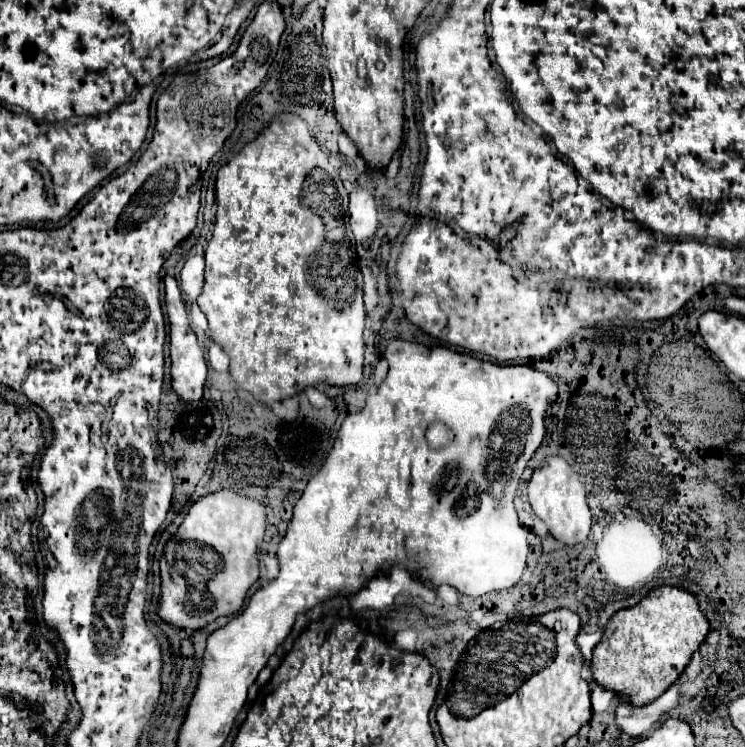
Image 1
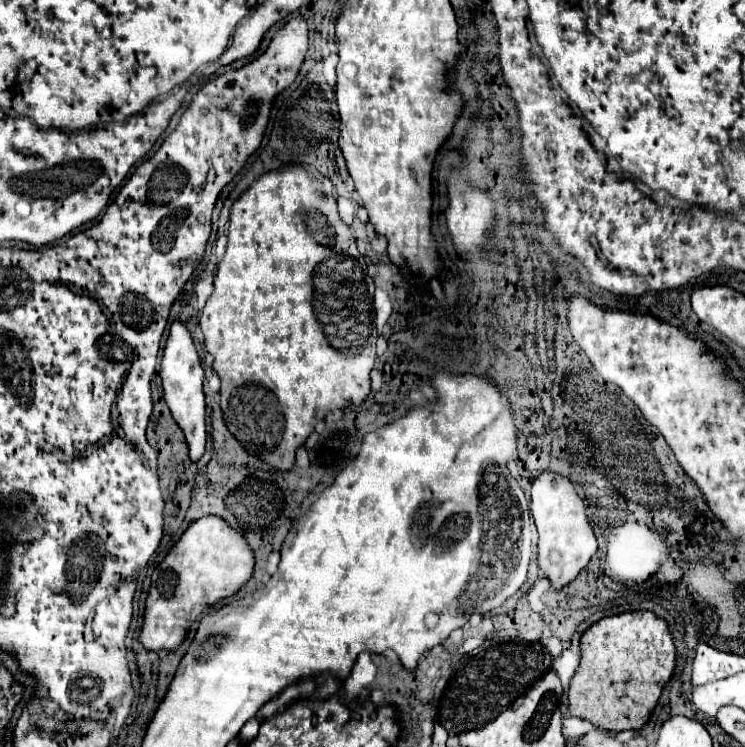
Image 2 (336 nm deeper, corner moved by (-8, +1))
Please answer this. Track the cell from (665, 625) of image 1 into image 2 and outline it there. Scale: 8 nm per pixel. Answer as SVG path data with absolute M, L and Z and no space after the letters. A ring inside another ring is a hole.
M652 611L604 617L584 631L580 651L582 659L568 693L570 713L608 731L640 729L676 669L676 645L666 619Z

